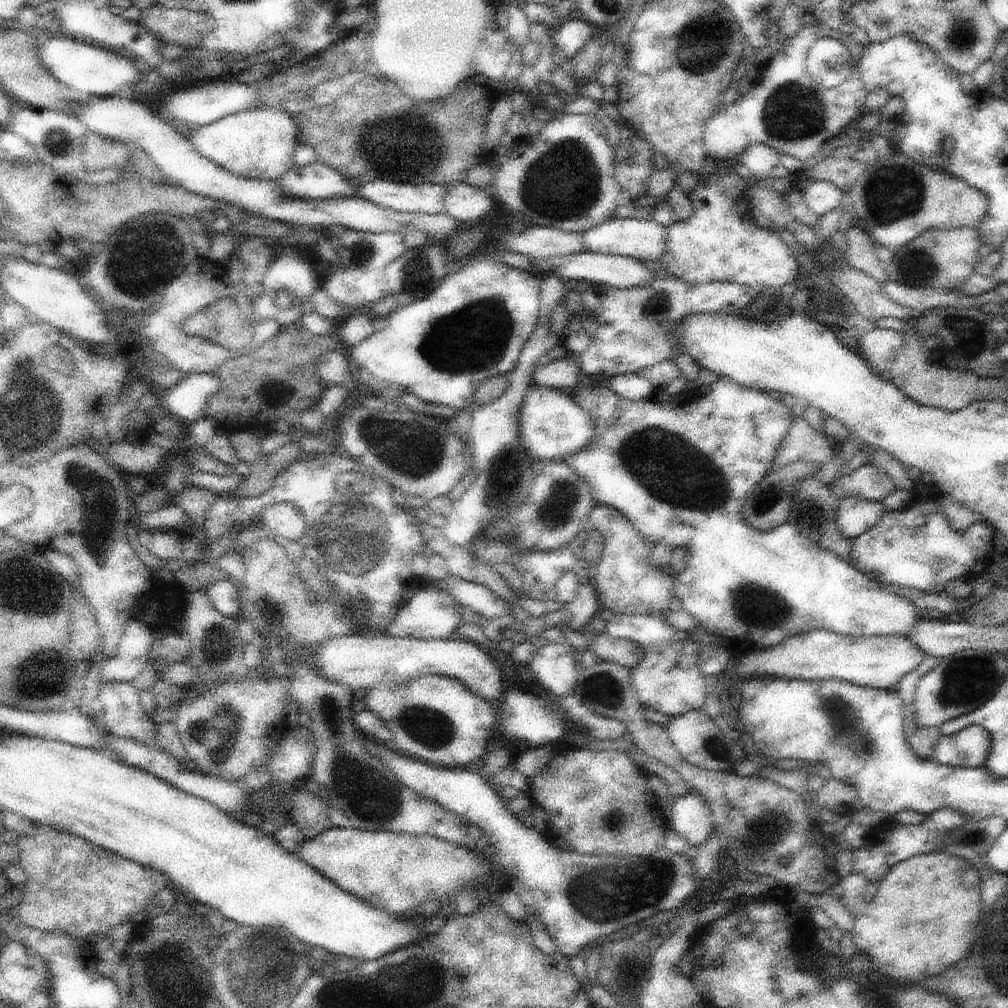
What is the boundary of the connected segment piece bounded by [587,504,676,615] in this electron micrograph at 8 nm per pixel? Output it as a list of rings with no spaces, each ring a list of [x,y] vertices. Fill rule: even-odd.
[[[596,505],[589,514],[587,527],[594,527],[604,537],[604,550],[601,561],[593,569],[596,592],[603,608],[616,615],[624,613],[662,613],[668,609],[675,597],[675,575],[663,574],[649,564],[650,551],[656,546],[634,530],[628,519],[615,508]]]

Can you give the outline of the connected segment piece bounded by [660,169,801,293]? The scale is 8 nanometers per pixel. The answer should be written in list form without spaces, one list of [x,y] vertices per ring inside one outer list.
[[[708,169],[700,173],[699,185],[688,194],[694,205],[694,214],[667,227],[667,245],[660,257],[663,267],[691,287],[714,281],[728,281],[751,286],[757,293],[764,287],[778,291],[801,277],[798,260],[779,233],[756,223],[748,194],[750,181],[746,174],[743,171],[730,172],[728,176],[720,177]]]

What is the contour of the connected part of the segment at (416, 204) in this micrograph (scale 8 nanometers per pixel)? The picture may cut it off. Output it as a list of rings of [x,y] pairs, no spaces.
[[[374,180],[360,185],[359,194],[383,207],[411,213],[444,214],[447,212],[448,185],[384,182]]]

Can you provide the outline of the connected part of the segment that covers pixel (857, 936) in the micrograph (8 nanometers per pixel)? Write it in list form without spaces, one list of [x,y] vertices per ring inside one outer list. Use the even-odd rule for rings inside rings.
[[[936,851],[928,854],[914,855],[909,859],[895,864],[890,869],[890,872],[888,872],[888,874],[880,881],[879,890],[877,891],[875,898],[863,906],[861,911],[856,914],[855,928],[852,929],[851,934],[854,944],[857,946],[857,952],[865,954],[870,958],[870,960],[874,962],[875,968],[880,971],[880,974],[890,976],[890,978],[896,978],[896,980],[901,983],[902,980],[904,980],[906,984],[923,984],[923,982],[930,977],[942,974],[951,966],[954,966],[962,959],[970,956],[973,944],[977,937],[976,927],[980,922],[980,916],[982,916],[980,871],[977,871],[969,860],[966,860],[961,856],[956,856],[948,851]]]

